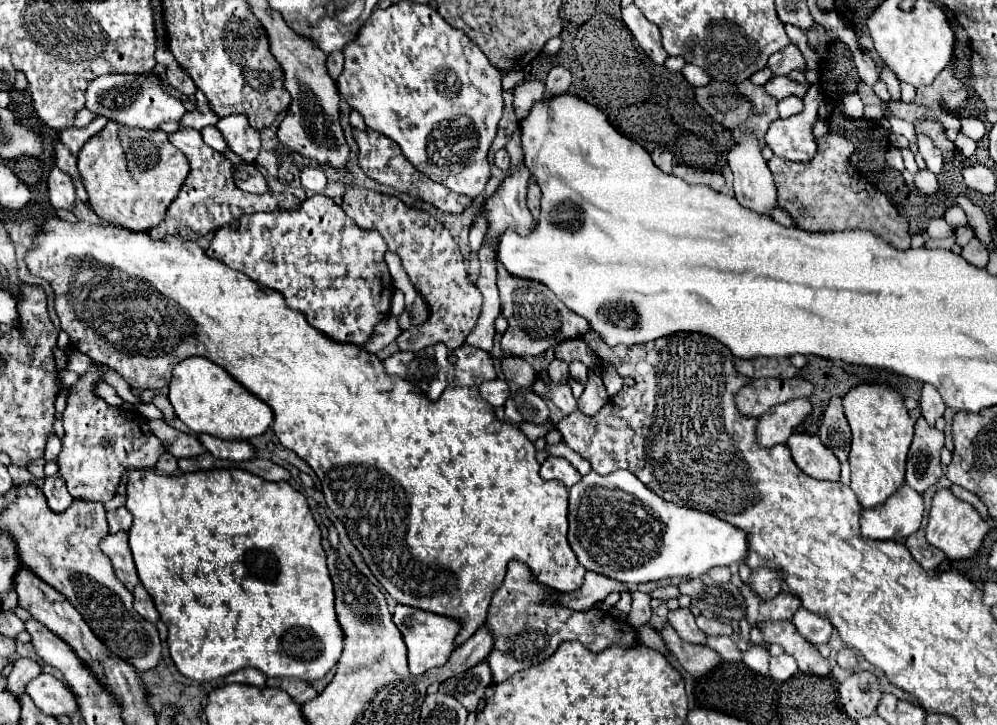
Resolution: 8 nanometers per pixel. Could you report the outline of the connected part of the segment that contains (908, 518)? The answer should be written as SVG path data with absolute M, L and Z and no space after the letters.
M902 485L886 503L862 511L860 531L864 537L878 541L904 541L920 529L922 515L922 495Z

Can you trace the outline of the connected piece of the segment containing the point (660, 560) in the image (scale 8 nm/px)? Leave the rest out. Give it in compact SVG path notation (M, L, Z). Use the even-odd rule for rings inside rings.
M626 469L614 471L610 475L598 475L596 471L590 471L580 479L580 483L570 487L568 501L568 543L574 549L578 563L588 571L606 575L622 583L648 583L668 577L696 579L712 567L742 561L748 549L746 533L742 529L736 529L734 525L710 513L678 507L676 503L658 497Z

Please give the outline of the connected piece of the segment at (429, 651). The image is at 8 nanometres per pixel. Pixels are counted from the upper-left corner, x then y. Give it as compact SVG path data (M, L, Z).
M396 605L394 609L394 623L400 629L404 643L408 647L408 665L412 675L422 675L432 667L442 667L448 663L450 653L454 651L454 641L458 631L462 629L462 623L456 619L450 619L446 615L434 615L430 611L406 607L406 605Z

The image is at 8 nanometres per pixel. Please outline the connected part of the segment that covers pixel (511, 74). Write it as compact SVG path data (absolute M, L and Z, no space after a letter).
M522 70L509 71L502 75L502 89L508 90L514 88L517 84L524 80L524 72Z

